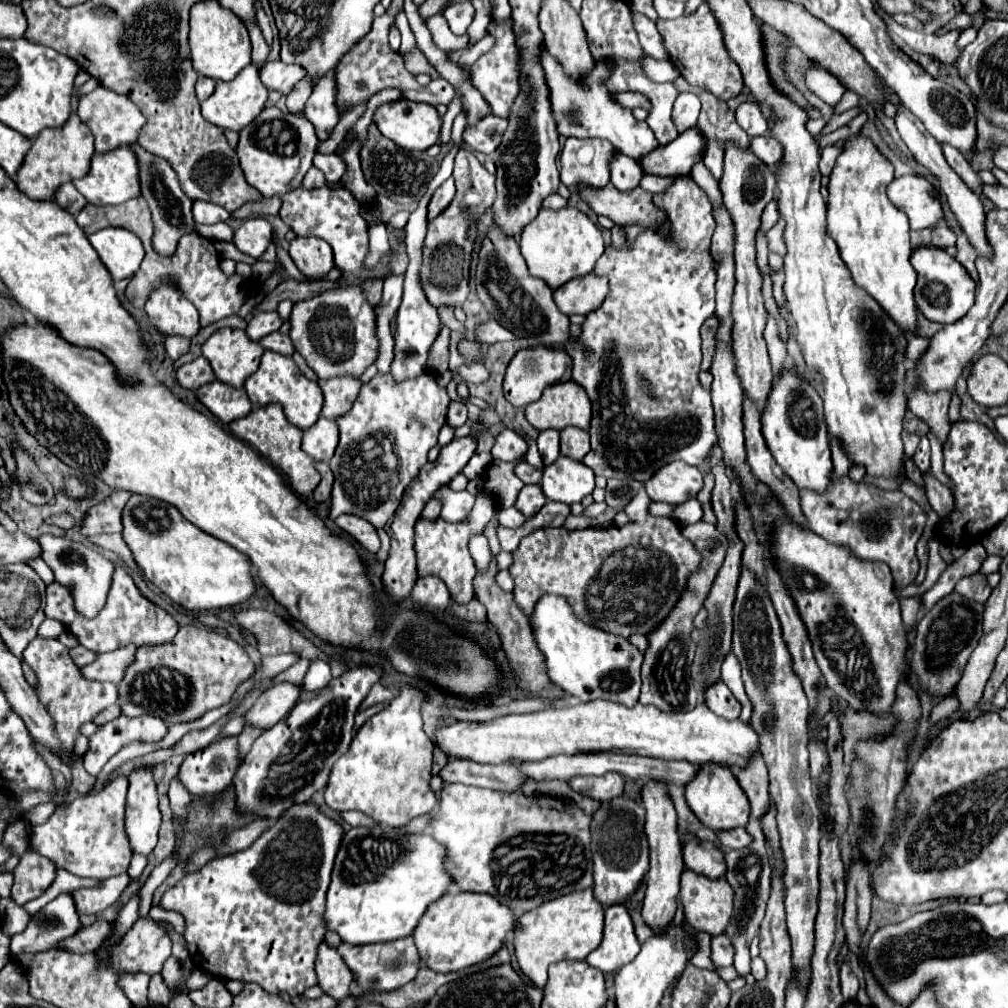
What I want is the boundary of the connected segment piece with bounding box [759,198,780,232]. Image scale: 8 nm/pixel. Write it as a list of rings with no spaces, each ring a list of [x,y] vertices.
[[[774,198],[763,210],[759,229],[767,232],[773,225],[777,223],[779,218],[780,214],[777,207],[777,199]]]

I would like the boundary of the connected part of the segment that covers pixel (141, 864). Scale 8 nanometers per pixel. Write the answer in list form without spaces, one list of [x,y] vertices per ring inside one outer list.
[[[133,853],[131,859],[131,867],[127,869],[127,875],[129,875],[131,879],[137,879],[137,877],[142,874],[143,869],[145,869],[146,865],[147,857],[145,857],[145,855]]]

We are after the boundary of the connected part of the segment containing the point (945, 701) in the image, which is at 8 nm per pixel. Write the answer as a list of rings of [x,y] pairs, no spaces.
[[[947,695],[947,697],[943,697],[943,699],[931,709],[931,713],[929,713],[929,721],[931,721],[931,723],[937,723],[937,721],[949,717],[955,709],[957,709],[957,701],[953,701],[953,697]]]

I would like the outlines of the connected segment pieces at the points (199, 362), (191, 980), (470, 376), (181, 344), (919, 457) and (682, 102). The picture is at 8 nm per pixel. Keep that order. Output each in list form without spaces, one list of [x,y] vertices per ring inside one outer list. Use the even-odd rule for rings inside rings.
[[[197,357],[195,361],[183,365],[177,371],[177,381],[185,389],[199,389],[205,383],[215,381],[215,375],[213,375],[213,369],[211,369],[209,361],[205,357]]]
[[[195,968],[191,972],[186,985],[189,990],[196,990],[204,987],[210,979],[211,976],[209,974],[199,968]]]
[[[469,363],[459,367],[459,375],[467,383],[485,383],[489,379],[489,369],[483,363]]]
[[[177,335],[167,337],[167,339],[165,339],[165,349],[167,349],[167,355],[169,355],[171,359],[179,359],[181,355],[185,355],[185,353],[189,351],[189,339],[177,337]]]
[[[921,437],[921,443],[913,455],[913,461],[921,473],[925,473],[929,469],[929,439],[927,437]]]
[[[681,93],[673,105],[673,123],[677,127],[677,133],[681,135],[683,131],[687,131],[689,127],[697,125],[697,117],[699,117],[699,99],[695,93]]]

